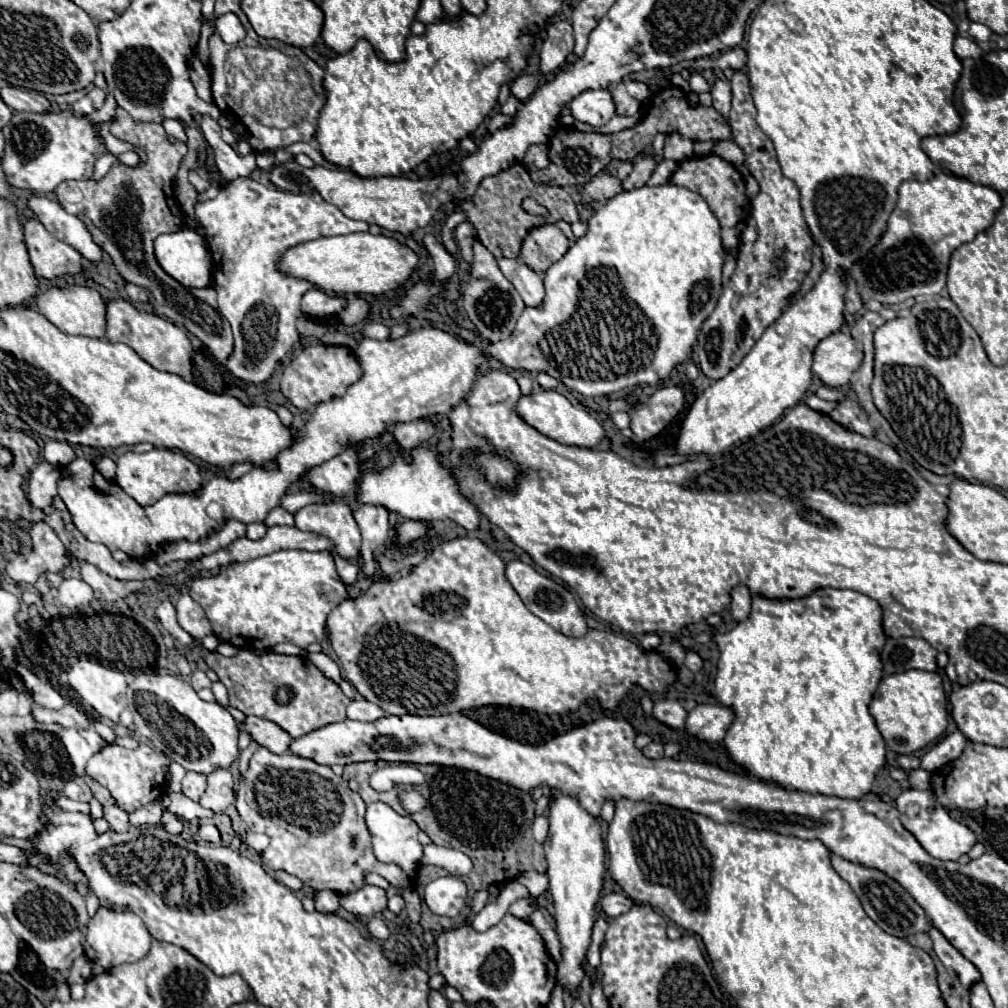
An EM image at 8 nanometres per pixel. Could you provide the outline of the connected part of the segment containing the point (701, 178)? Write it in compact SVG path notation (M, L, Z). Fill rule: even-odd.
M710 153L704 157L690 157L690 159L684 159L682 163L678 163L678 167L672 173L672 177L668 179L668 183L686 187L704 197L704 201L708 203L708 207L720 221L724 251L734 253L734 257L738 257L740 235L746 227L746 217L750 215L750 199L746 197L746 183L744 183L742 173L732 163L726 163L726 159Z

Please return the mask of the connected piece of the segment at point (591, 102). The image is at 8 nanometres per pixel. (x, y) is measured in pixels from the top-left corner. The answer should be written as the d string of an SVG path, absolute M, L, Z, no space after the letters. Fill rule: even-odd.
M590 89L580 93L570 103L570 111L578 121L590 125L606 125L616 115L612 95L606 89Z

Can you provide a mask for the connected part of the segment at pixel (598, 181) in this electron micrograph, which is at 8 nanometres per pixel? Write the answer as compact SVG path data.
M602 171L600 175L596 175L590 183L584 185L582 191L582 201L584 203L592 203L592 201L602 201L608 197L614 197L622 191L620 181L616 177L612 177L608 171Z

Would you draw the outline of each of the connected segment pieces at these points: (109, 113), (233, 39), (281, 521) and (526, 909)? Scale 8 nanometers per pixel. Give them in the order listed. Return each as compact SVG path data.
M108 95L104 107L102 107L102 109L96 109L96 111L90 113L90 115L86 115L86 119L88 119L88 123L94 127L94 131L100 133L102 125L114 117L114 109L116 109L116 103L114 103L114 99Z
M226 13L216 19L216 33L230 45L236 45L246 37L246 29L234 13Z
M278 506L270 511L267 515L264 523L268 526L274 525L287 525L287 526L294 526L294 516L288 513L285 509Z
M518 899L516 903L512 903L510 905L510 913L512 915L516 915L516 917L520 917L520 919L524 919L524 921L528 921L528 917L530 917L530 913L536 909L538 905L536 905L536 901L534 899Z

